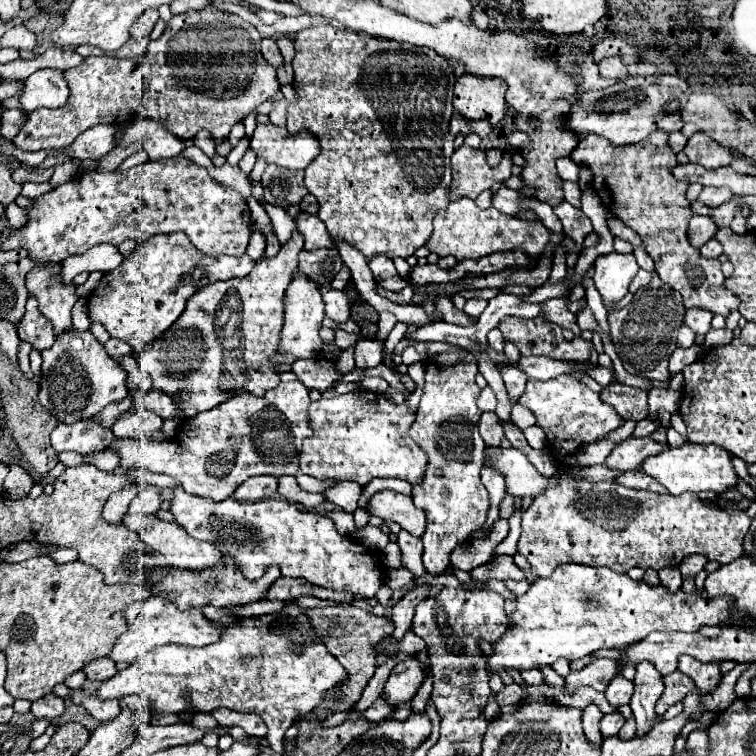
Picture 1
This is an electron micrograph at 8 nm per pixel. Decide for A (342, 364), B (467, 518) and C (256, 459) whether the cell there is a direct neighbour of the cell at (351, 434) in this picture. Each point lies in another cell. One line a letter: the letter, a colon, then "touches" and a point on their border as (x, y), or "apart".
A: apart
B: touches (419, 447)
C: touches (307, 436)

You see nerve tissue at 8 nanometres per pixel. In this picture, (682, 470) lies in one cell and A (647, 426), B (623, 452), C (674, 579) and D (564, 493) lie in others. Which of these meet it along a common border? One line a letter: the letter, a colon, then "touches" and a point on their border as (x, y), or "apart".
A: apart
B: touches (650, 455)
C: apart
D: touches (683, 493)

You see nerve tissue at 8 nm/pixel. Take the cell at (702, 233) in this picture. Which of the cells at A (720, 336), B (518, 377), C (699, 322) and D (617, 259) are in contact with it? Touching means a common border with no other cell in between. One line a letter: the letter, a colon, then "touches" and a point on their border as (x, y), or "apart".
A: apart
B: apart
C: apart
D: apart

